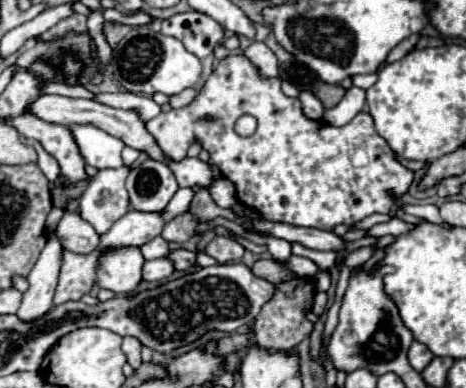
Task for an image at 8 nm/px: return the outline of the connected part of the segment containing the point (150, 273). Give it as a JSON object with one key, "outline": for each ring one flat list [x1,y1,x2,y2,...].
{"outline":[[155,259,145,261,143,265,143,279,145,281,167,281,167,277,175,271,175,265,171,259]]}

